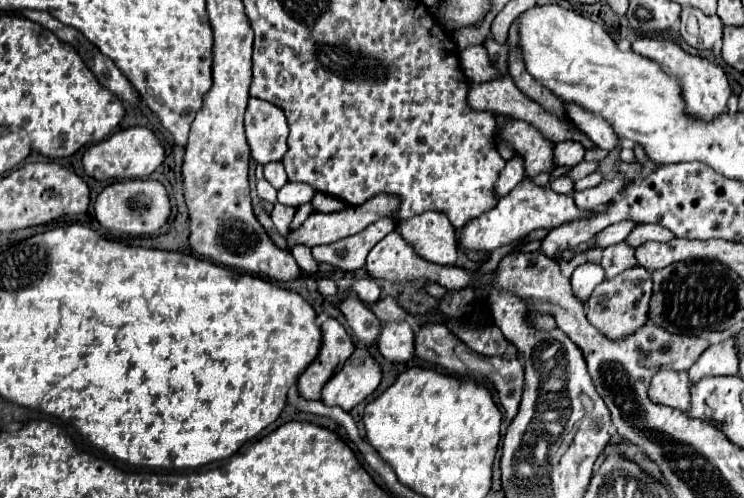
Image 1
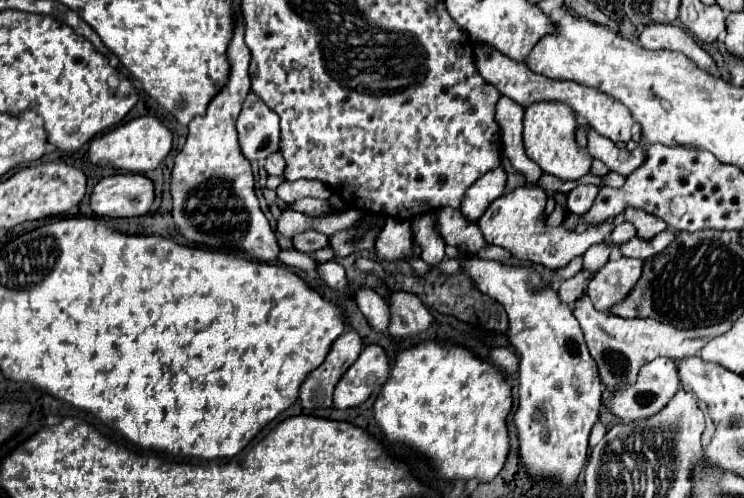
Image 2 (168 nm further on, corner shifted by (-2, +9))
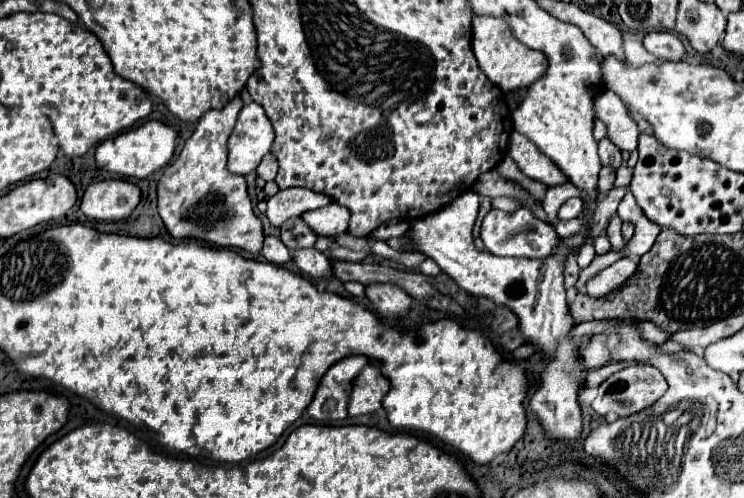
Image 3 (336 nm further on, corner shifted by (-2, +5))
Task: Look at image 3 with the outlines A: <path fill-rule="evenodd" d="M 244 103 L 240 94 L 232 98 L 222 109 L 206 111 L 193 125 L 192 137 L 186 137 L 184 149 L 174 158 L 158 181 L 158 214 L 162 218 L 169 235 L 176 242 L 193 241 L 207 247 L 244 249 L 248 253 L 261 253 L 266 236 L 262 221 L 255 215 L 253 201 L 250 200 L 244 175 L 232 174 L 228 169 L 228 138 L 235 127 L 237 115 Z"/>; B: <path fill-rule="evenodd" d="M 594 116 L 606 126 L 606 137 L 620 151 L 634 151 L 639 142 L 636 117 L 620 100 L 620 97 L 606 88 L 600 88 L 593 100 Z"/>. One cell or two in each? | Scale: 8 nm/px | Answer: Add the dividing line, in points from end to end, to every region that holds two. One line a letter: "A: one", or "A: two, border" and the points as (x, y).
A: one
B: one

